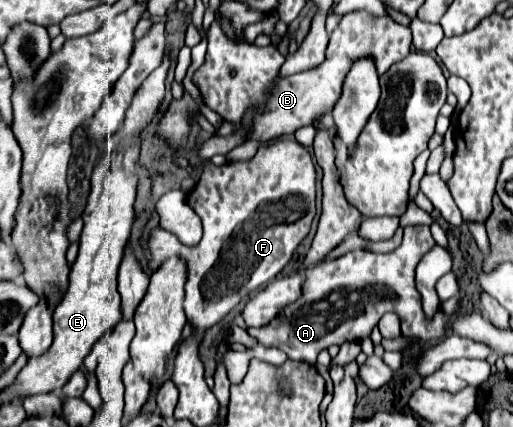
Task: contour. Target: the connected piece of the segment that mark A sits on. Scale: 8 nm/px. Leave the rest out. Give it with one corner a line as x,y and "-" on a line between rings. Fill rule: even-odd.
406,226
404,228
404,240
402,244
388,254
374,254
364,250
352,250
336,260
328,260
324,264
318,264
314,268
306,270
306,280
302,288
302,296
288,304
264,328
246,328
246,332
258,340
258,344
274,346
288,354
290,360
300,360
308,364
316,364
316,356
320,350
332,346
332,344
344,344
362,340
364,336
370,336
372,328
378,324
382,314
394,312
400,316
402,334
410,338
418,338
422,342
432,342
444,336
446,330
446,318
442,312
436,312
432,320
426,320
422,306
420,306
420,294
414,286
414,268
424,256
436,244
430,234
430,226
-
368,288
378,288
376,300
364,302
362,310
354,316
348,316
342,306
328,304
328,296
334,292
368,292

